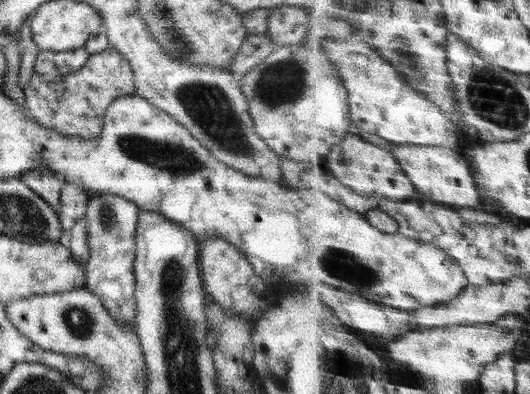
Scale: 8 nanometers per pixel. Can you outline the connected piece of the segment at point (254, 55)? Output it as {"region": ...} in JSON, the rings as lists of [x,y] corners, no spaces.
{"region":[[[247,34],[243,46],[239,48],[237,56],[233,58],[230,72],[245,74],[254,66],[265,60],[267,54],[275,49],[273,39],[267,35]]]}

